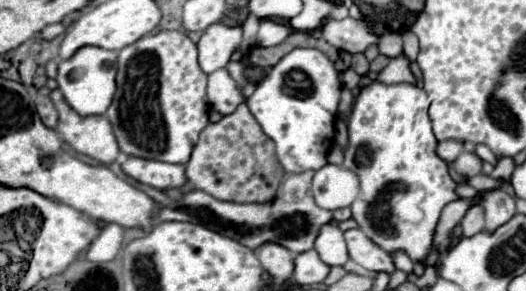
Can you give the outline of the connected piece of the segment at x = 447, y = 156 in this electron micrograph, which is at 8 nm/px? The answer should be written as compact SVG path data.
M440 141L436 145L436 153L440 159L444 159L446 163L452 163L460 153L464 151L464 145L460 141Z

